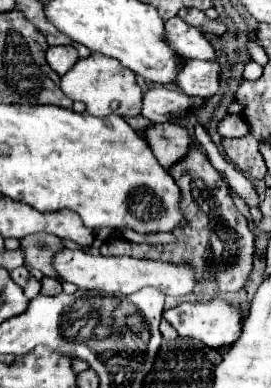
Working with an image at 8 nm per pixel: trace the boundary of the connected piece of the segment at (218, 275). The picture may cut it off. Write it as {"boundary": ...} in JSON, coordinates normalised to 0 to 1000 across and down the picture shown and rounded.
{"boundary":[[[708,369],[686,405],[649,415],[620,441],[672,492],[672,544],[694,564],[686,590],[642,595],[657,606],[657,626],[568,637],[413,611],[369,637],[369,652],[472,657],[502,668],[598,668],[627,678],[701,678],[723,714],[716,760],[731,765],[731,776],[790,771],[797,755],[878,755],[908,735],[930,698],[937,601],[915,585],[915,564],[871,539],[819,446],[775,425],[768,405],[723,369]]]}

